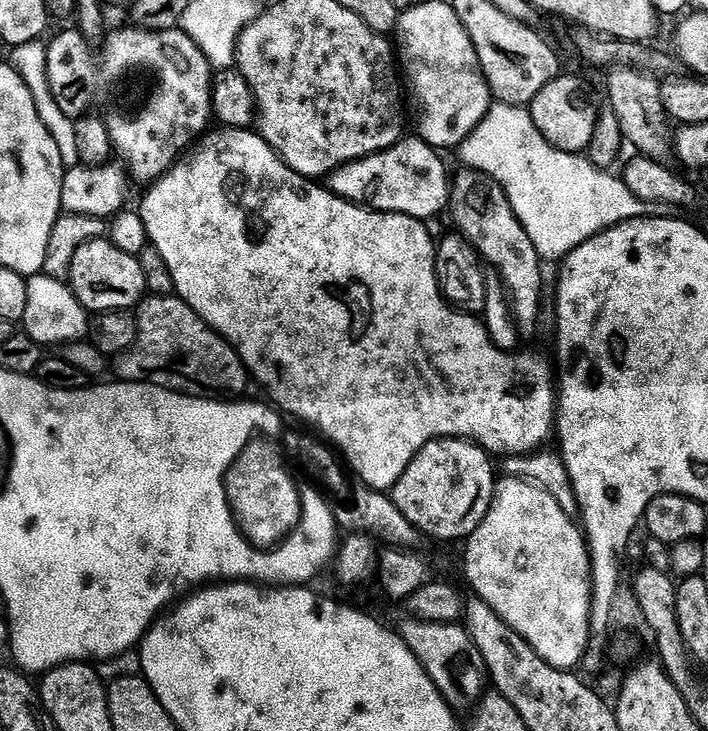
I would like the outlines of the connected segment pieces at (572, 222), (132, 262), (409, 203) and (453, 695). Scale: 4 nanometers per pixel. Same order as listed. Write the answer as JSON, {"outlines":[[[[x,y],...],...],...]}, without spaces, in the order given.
{"outlines":[[[[493,103],[482,122],[458,145],[459,152],[471,171],[484,172],[502,186],[544,262],[563,261],[591,236],[625,220],[638,220],[646,212],[644,201],[630,194],[619,175],[595,168],[587,155],[554,148],[534,126],[531,111],[519,104]]],[[[108,238],[86,242],[86,246],[74,254],[67,283],[80,305],[92,314],[135,309],[148,292],[139,259],[130,254],[122,254],[122,250],[118,250],[118,246],[114,246]]],[[[405,138],[399,140],[394,146],[382,150],[373,156],[367,156],[361,160],[355,160],[349,164],[343,164],[338,170],[334,170],[327,177],[326,187],[336,196],[341,196],[352,204],[363,204],[378,212],[397,212],[413,216],[415,220],[431,221],[431,216],[436,216],[440,211],[449,207],[452,198],[452,182],[450,171],[444,165],[444,160],[437,149],[419,138]]],[[[415,618],[406,620],[405,624],[398,628],[398,635],[403,638],[404,644],[418,657],[420,665],[449,705],[456,710],[466,707],[468,696],[464,693],[464,688],[479,693],[485,687],[484,680],[486,684],[484,659],[480,656],[478,646],[470,638],[468,629],[456,622],[436,623]]]]}

